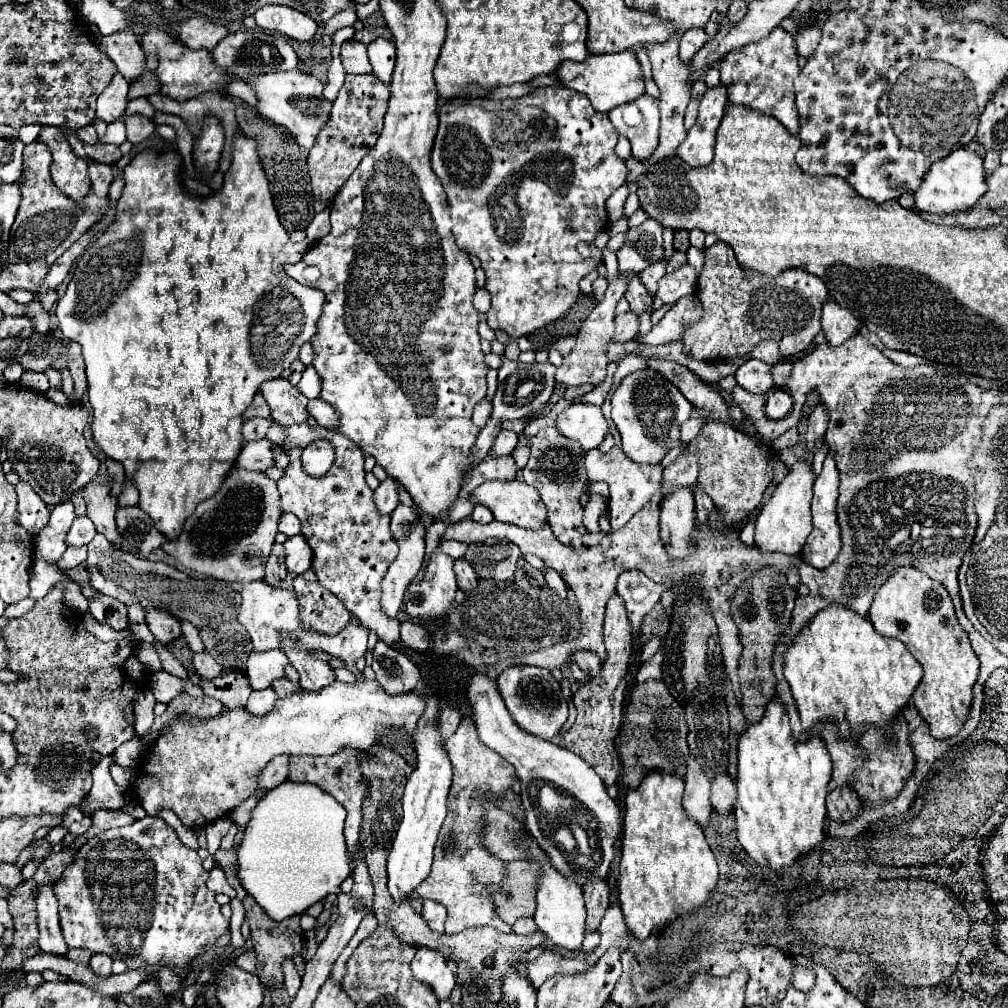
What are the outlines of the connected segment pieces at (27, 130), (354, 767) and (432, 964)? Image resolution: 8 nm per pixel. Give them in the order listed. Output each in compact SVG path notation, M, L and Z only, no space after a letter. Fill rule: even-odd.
M22 126L20 128L20 140L24 142L24 144L30 144L30 142L34 142L36 138L38 138L38 134L40 134L40 126Z
M340 750L338 754L332 756L294 756L290 760L290 778L292 782L310 782L320 786L322 790L330 792L348 812L346 818L346 826L344 826L344 836L348 842L348 850L350 850L350 858L352 858L352 866L356 866L356 852L358 852L358 832L360 832L360 822L362 822L362 798L366 792L366 780L362 778L360 772L360 764L354 760L356 758L356 750Z
M420 948L416 952L412 960L412 974L416 980L430 986L438 1000L448 1000L456 986L456 978L446 966L446 958L432 948Z

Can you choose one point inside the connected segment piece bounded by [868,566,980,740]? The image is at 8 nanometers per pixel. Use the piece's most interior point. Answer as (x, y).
(917, 610)

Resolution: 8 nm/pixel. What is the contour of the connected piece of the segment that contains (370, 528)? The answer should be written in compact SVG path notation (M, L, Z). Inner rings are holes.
M294 424L288 426L286 432L288 440L284 442L284 450L290 456L290 466L286 468L284 478L278 480L282 496L280 508L300 518L304 538L314 550L312 570L320 584L336 594L338 600L378 636L378 640L396 646L400 642L400 622L398 618L386 618L386 614L382 614L380 582L398 554L398 544L390 534L390 516L378 514L372 490L364 480L364 454L360 446L354 446L354 442L338 432L328 432L320 426L310 428L308 424ZM318 438L324 438L334 446L336 460L324 476L314 478L304 472L300 456L302 450ZM298 476L304 476L304 480Z

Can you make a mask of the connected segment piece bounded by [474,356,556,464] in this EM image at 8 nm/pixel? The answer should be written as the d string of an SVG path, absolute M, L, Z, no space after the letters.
M502 356L502 366L498 370L498 388L496 388L496 394L492 400L494 408L492 408L492 414L490 414L486 426L478 434L476 448L474 448L474 464L482 462L490 454L490 448L492 448L496 434L500 432L504 420L530 418L550 400L552 390L554 390L554 372L556 372L556 366L552 366L550 362L524 364L524 362L512 362L506 356Z

